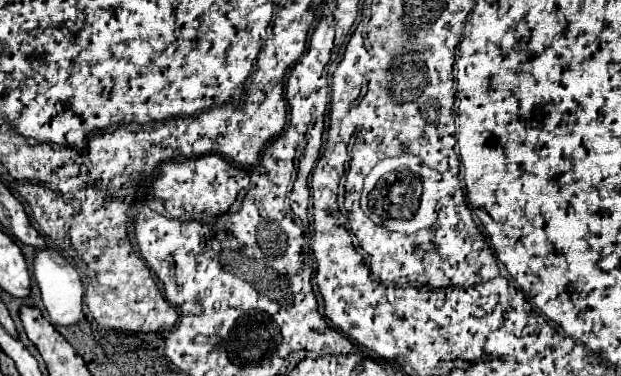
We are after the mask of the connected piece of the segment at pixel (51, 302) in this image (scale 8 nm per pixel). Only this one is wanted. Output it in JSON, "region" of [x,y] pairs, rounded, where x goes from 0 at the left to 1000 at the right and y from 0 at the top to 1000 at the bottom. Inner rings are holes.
{"region":[[[64,662],[55,684],[55,737],[68,774],[68,806],[81,838],[81,854],[90,864],[119,864],[132,843],[132,790],[135,758],[122,715],[87,662]]]}

